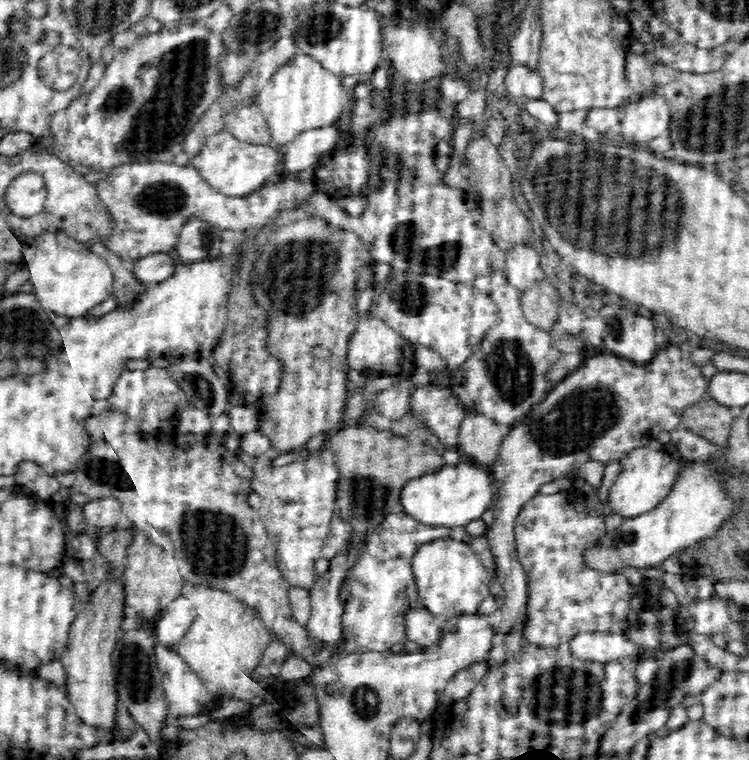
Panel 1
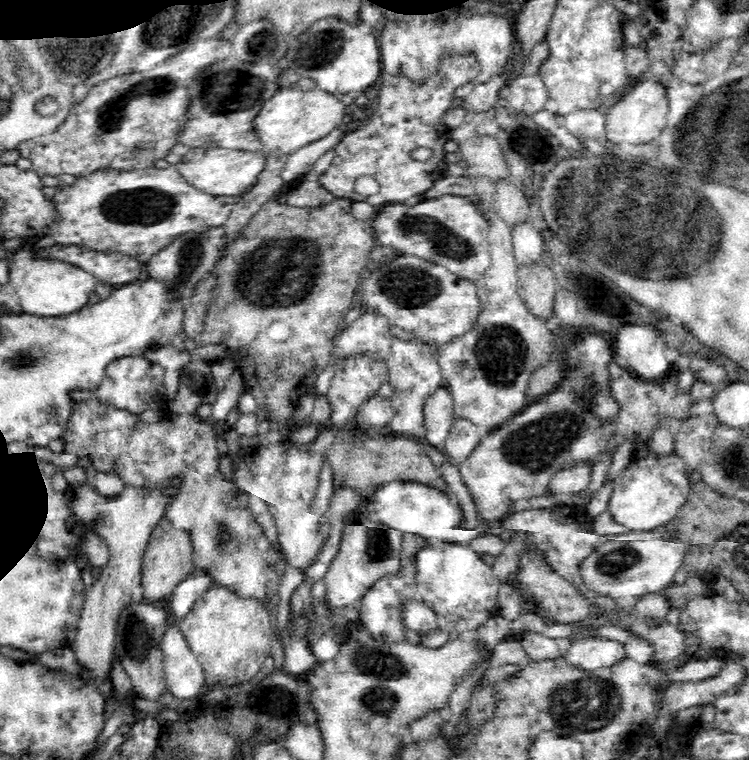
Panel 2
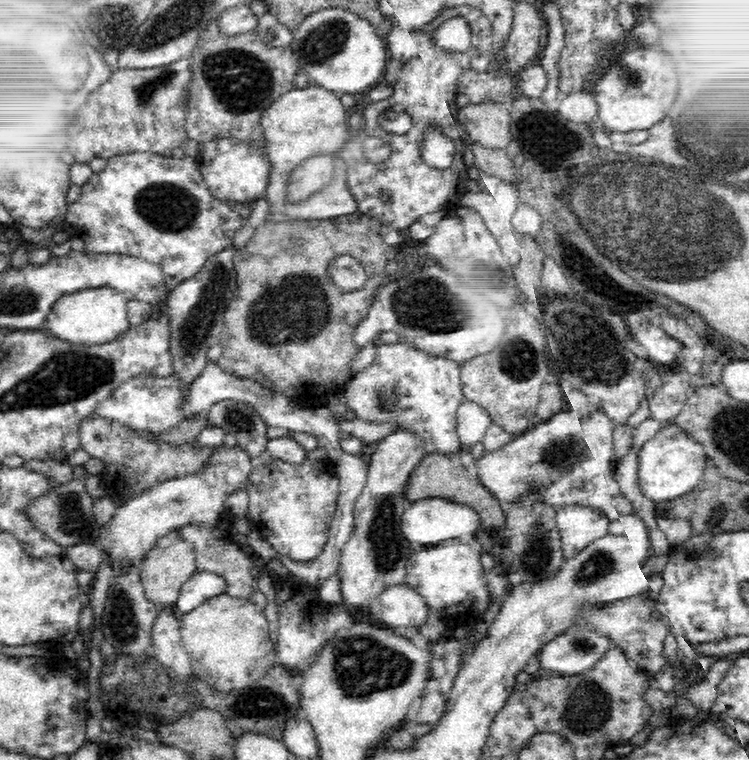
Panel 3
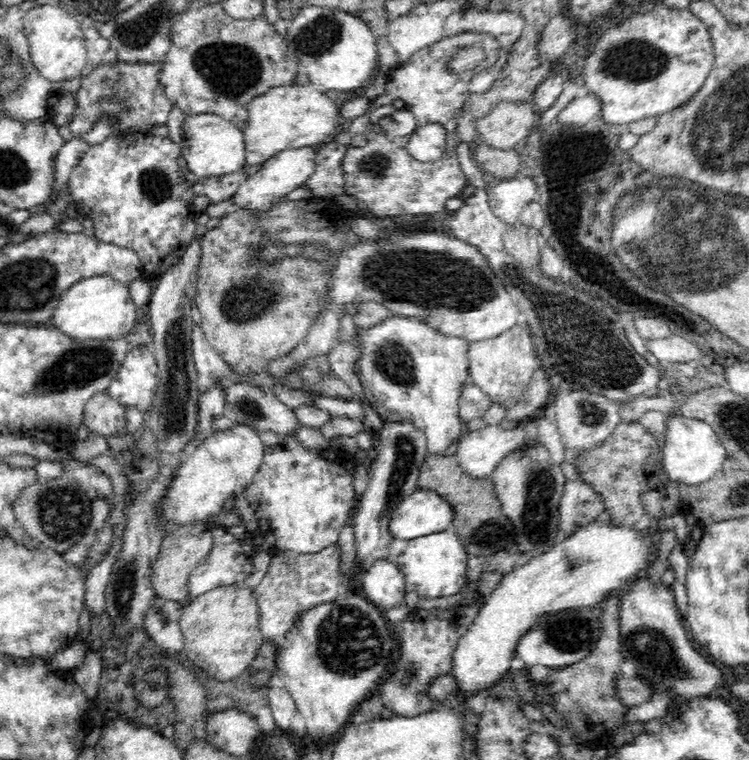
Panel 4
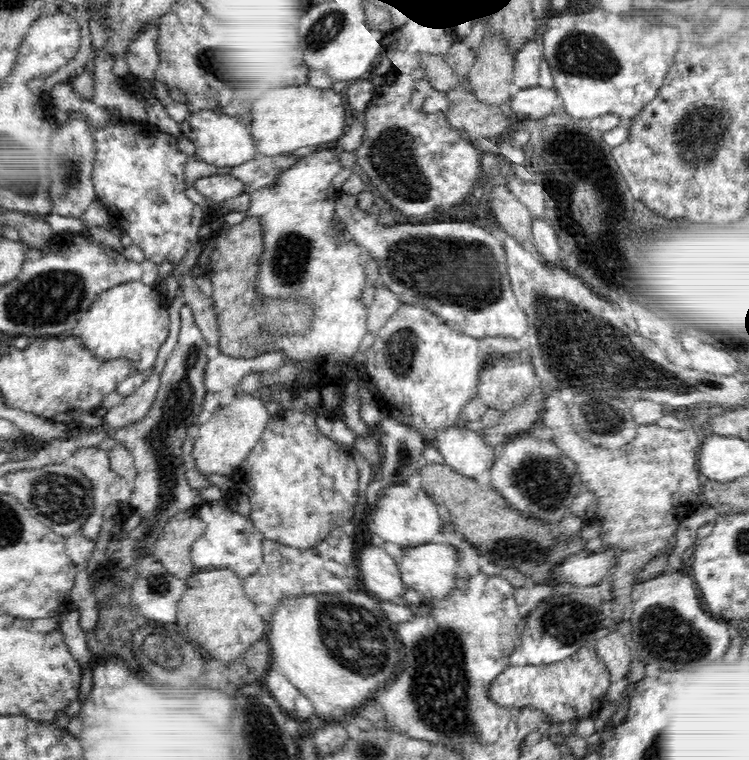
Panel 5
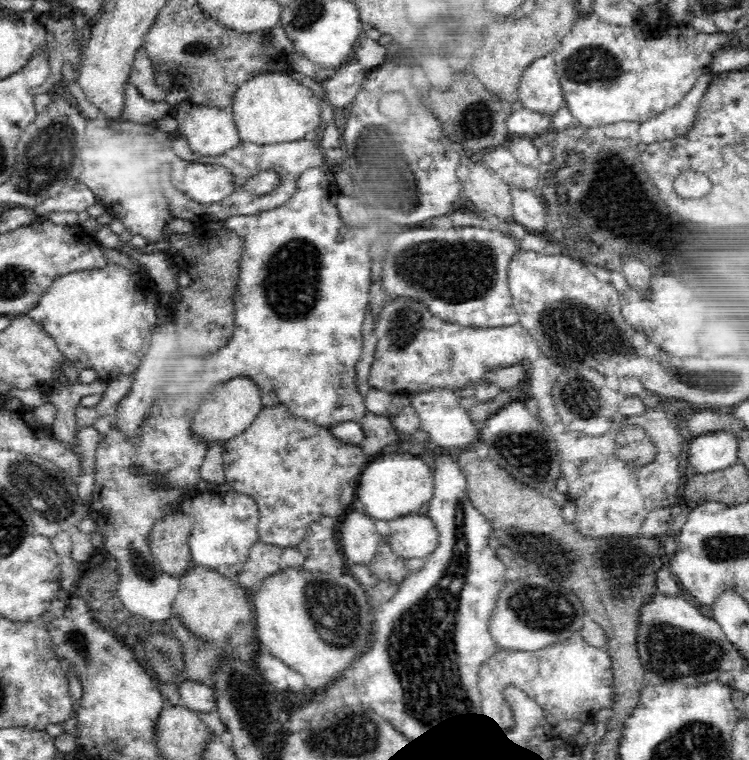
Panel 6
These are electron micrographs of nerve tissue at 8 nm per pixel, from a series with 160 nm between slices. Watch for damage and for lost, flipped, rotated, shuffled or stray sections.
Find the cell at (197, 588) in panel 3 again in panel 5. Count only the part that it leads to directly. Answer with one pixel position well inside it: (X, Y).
(230, 542)

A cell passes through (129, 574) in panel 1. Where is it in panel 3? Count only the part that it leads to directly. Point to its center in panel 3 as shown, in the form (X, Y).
(172, 560)

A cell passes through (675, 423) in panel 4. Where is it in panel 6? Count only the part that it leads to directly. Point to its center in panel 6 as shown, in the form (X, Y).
(715, 451)

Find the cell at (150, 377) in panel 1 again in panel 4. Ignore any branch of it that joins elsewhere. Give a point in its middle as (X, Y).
(135, 380)

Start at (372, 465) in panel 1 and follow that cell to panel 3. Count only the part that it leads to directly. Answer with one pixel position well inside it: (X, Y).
(436, 475)

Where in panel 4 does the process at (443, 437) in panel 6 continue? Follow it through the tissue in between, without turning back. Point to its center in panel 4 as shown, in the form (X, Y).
(480, 453)

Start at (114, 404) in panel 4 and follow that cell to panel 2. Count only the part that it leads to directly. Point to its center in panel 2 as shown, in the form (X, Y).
(213, 499)

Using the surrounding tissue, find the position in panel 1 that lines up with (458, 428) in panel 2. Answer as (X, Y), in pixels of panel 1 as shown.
(475, 421)

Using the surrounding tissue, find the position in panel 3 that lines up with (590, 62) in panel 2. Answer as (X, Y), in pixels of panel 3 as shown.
(596, 50)

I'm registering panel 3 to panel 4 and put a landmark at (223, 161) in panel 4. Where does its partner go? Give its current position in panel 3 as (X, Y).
(238, 174)

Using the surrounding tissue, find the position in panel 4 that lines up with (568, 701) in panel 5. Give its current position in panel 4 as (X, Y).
(556, 708)

